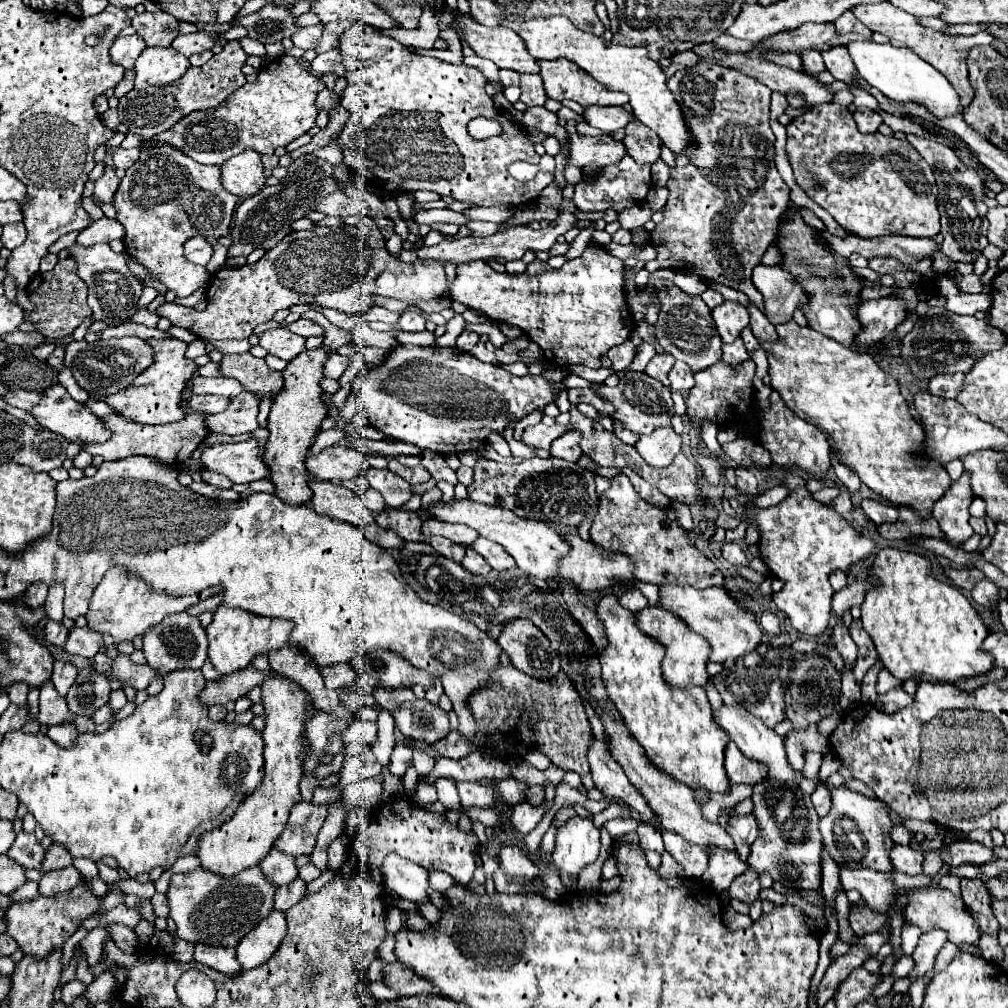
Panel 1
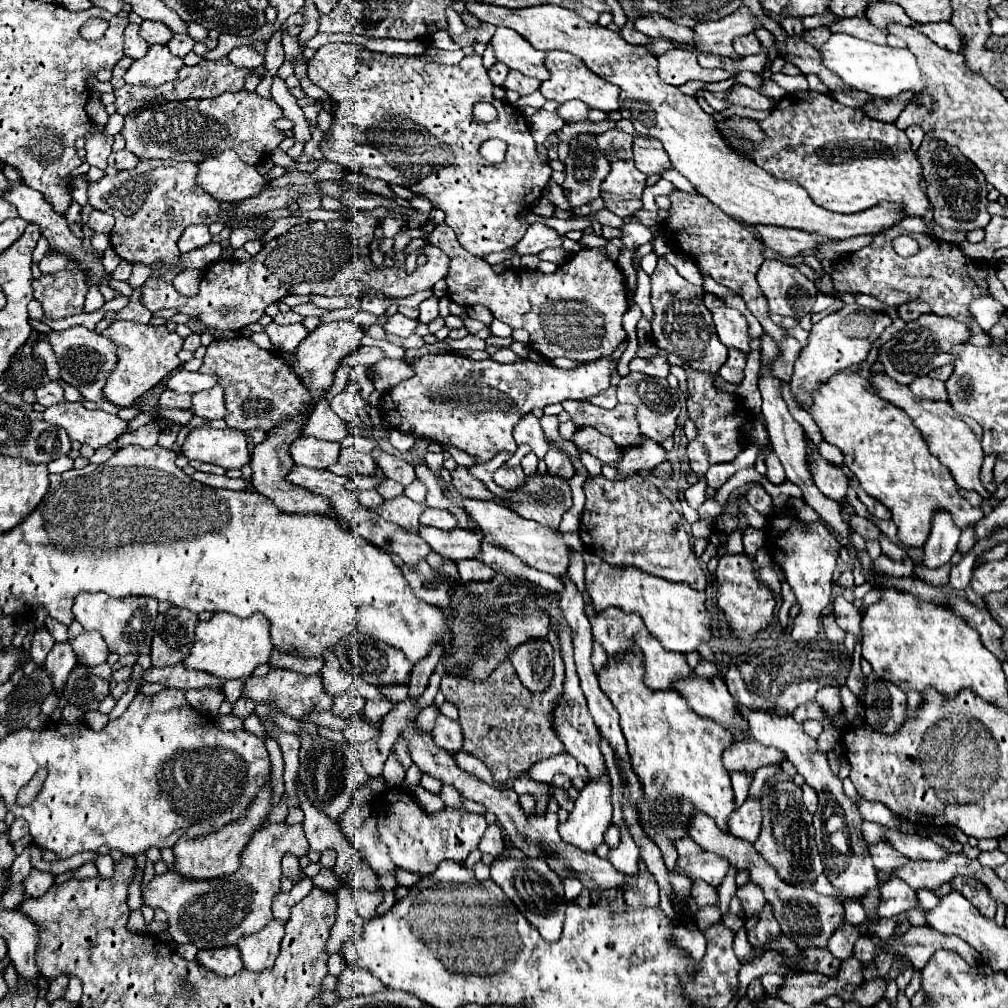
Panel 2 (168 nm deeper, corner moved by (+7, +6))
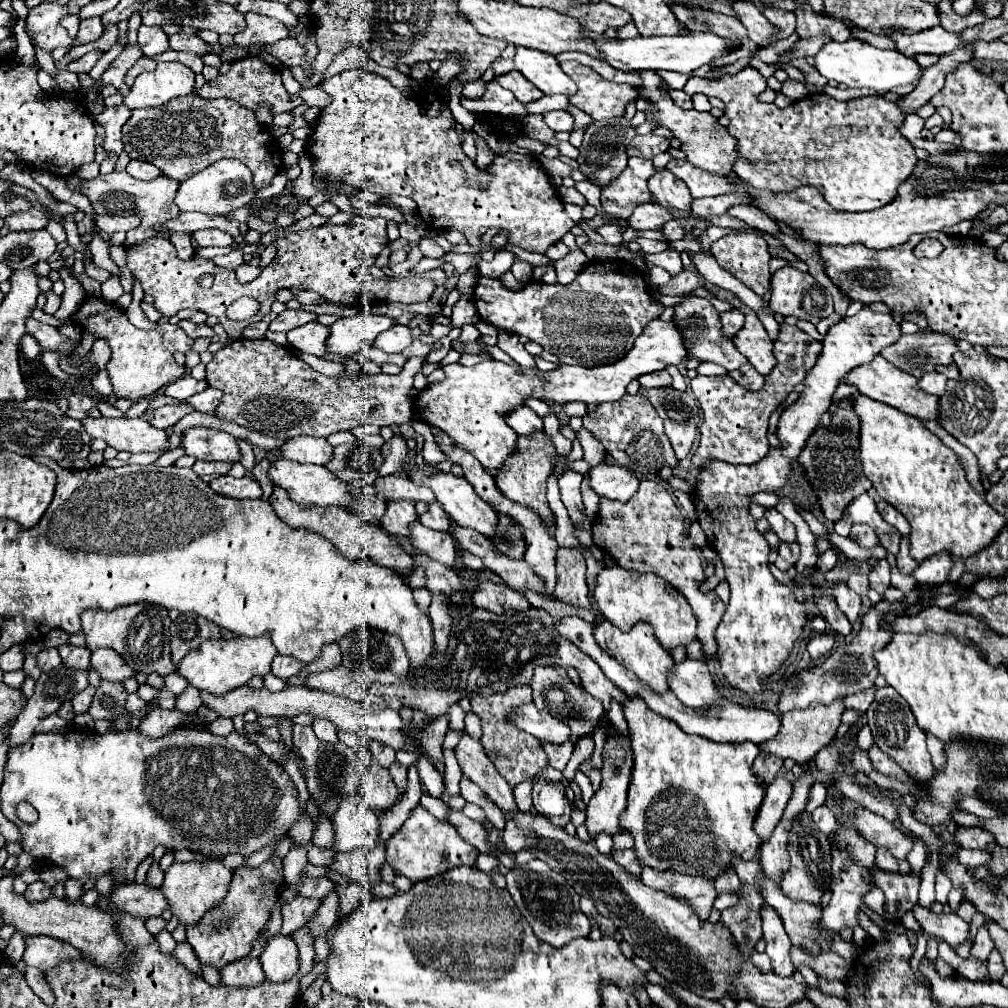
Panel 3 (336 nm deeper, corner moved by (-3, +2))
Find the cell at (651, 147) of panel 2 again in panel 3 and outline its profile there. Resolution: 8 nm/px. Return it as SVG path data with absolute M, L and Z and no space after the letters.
M667 168L657 170L649 178L649 190L661 206L677 208L683 214L689 212L689 204L691 204L689 190L687 190L685 182L681 182L681 178L671 174L671 170L667 170Z

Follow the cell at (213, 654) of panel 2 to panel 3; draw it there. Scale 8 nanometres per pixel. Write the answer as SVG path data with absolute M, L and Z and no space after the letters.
M269 634L255 636L255 638L247 638L247 636L219 638L219 640L209 638L197 650L189 652L177 670L197 690L225 694L227 690L247 684L247 680L253 676L267 676L271 672L271 662L275 656L277 656L277 648L273 646Z

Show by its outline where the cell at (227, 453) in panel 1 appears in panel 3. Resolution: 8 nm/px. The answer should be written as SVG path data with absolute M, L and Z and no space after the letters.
M189 428L183 432L183 448L189 456L209 462L241 462L237 438L215 428Z

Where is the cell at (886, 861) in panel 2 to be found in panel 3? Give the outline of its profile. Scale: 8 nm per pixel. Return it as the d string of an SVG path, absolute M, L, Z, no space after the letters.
M877 848L875 866L877 866L877 868L881 868L881 870L887 870L887 872L895 872L895 858L893 858L887 850Z

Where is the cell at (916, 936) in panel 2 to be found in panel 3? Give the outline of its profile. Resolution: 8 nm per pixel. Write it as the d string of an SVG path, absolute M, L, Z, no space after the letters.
M979 928L974 939L973 946L970 950L971 956L985 962L989 956L989 952L994 949L994 943L989 936L986 928Z

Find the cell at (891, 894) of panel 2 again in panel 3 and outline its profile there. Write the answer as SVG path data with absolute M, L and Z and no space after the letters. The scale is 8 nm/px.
M915 904L911 908L911 912L915 914L917 922L923 926L923 930L927 934L933 934L933 936L947 940L953 948L957 944L965 942L967 936L969 936L969 924L965 920L961 920L955 912L935 914L931 908L925 908L925 906L919 906L919 904Z

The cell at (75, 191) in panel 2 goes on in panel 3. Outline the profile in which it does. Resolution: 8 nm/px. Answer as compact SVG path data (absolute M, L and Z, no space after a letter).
M93 226L89 250L91 250L91 254L93 254L93 262L95 262L95 266L99 266L99 268L103 268L103 270L107 270L107 272L119 276L119 268L117 268L117 264L109 258L109 244L101 238L101 232L99 232L97 226Z

